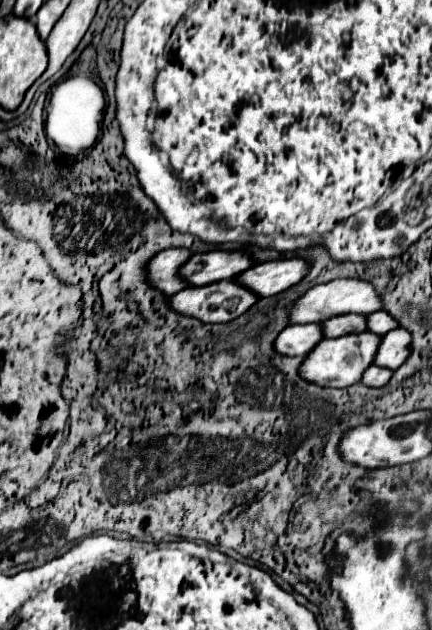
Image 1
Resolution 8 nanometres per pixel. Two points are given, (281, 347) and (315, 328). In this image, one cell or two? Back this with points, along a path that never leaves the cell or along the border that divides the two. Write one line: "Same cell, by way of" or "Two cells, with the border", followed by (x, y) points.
Same cell, by way of (281, 344)

